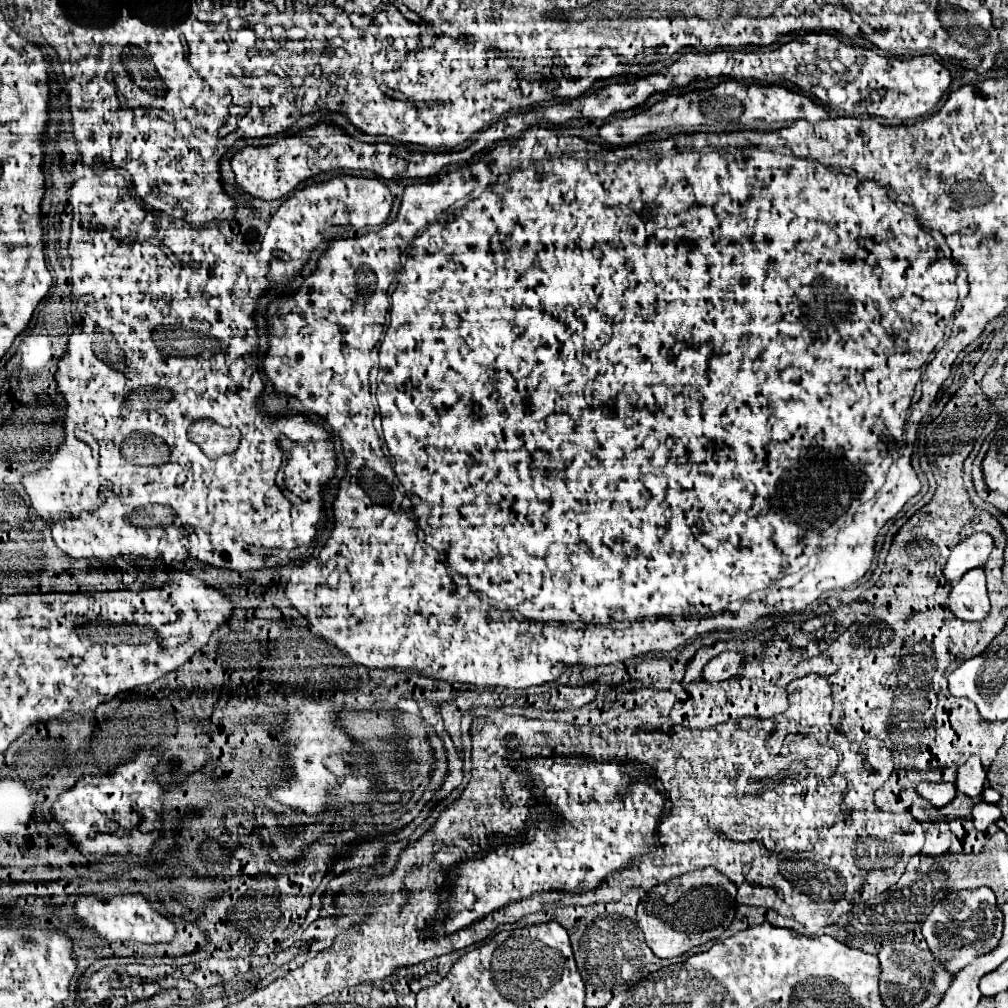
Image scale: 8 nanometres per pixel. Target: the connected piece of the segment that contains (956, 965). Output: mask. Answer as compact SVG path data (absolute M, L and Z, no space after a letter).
M988 887L974 891L956 891L936 903L936 907L922 923L922 933L930 951L938 955L940 963L944 963L944 969L950 975L956 975L956 971L974 963L980 955L986 955L998 945L1002 935L1002 911L996 905L992 889Z

